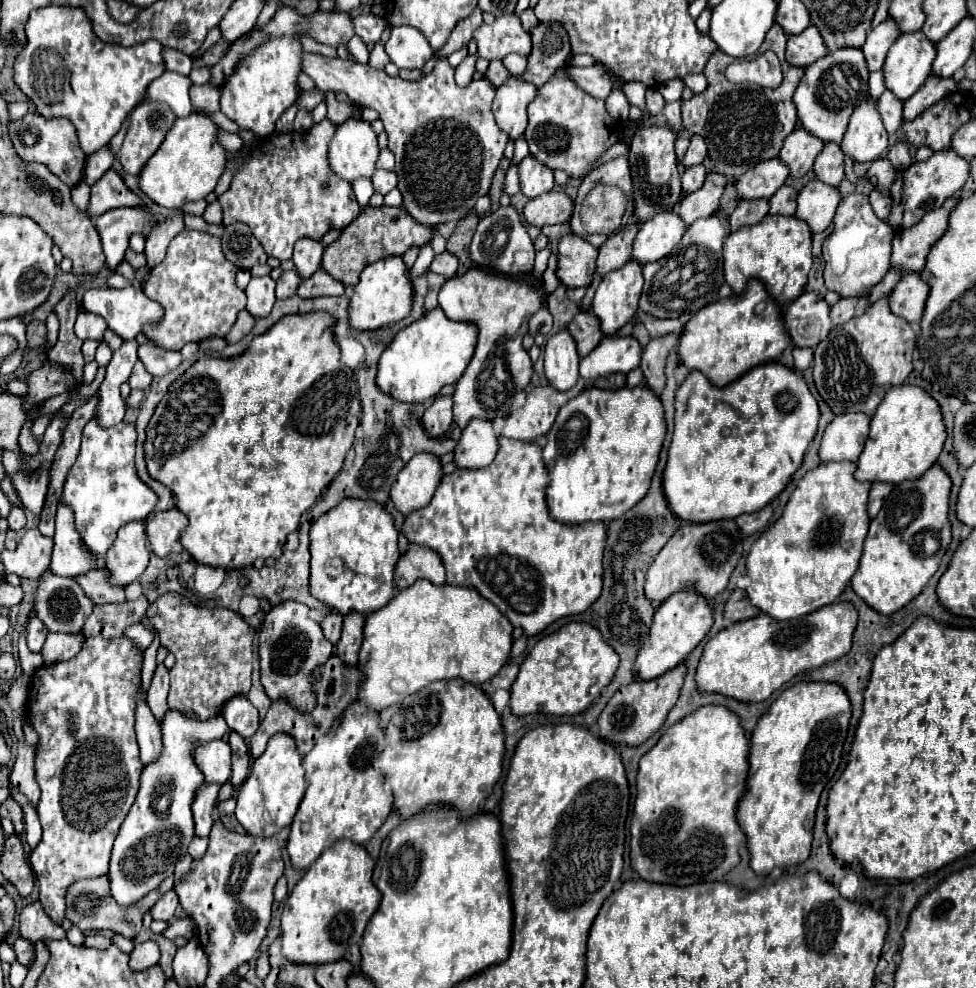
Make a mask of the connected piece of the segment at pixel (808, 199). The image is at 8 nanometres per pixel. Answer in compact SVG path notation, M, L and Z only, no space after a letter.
M813 179L797 195L795 217L805 221L811 233L821 233L831 225L839 201L841 195L835 187L821 183L819 179Z

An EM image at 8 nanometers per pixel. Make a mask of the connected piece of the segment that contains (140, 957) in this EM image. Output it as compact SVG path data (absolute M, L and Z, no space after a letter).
M145 941L135 945L133 953L131 953L131 969L149 969L151 965L155 965L159 961L159 947L155 941Z

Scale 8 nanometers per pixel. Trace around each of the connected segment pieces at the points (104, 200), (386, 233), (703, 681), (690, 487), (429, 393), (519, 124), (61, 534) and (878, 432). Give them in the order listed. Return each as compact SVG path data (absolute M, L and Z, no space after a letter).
M109 169L93 187L91 187L91 199L87 205L89 217L99 217L109 209L117 207L147 207L139 195L127 189L119 173Z
M385 205L379 207L379 209L365 207L361 211L361 215L349 227L345 227L341 231L341 237L325 249L321 267L331 277L343 281L345 287L355 287L357 281L359 281L361 271L367 265L371 265L379 259L391 257L391 255L403 255L411 247L423 247L433 239L435 231L437 231L435 227L417 223L403 207L397 207L397 209L395 207L385 207Z
M835 603L827 605L827 609L819 609L819 613L811 613L811 617L799 617L799 621L775 621L767 617L765 613L733 623L725 629L721 629L713 639L707 641L701 661L697 665L695 683L699 693L721 693L725 697L731 697L741 703L759 703L765 701L773 691L777 691L781 685L791 681L797 673L821 667L825 663L837 661L851 649L851 637L855 631L855 609L847 603Z
M771 361L763 363L731 385L719 389L699 371L691 371L675 395L675 429L663 471L663 493L677 519L691 523L709 523L735 519L743 513L755 513L775 499L793 473L817 433L819 407L807 389L807 383L793 369Z
M435 307L393 337L391 345L379 357L375 383L379 389L383 389L383 393L401 403L425 403L427 399L435 397L441 387L451 385L461 377L473 351L475 329L471 329L471 325L447 319L447 315Z
M511 77L507 85L497 89L493 101L493 113L499 129L503 129L511 139L517 139L525 133L527 127L527 105L535 99L535 85L527 85L519 81L519 77Z
M65 503L57 507L53 543L53 557L49 565L53 575L77 577L79 573L87 573L87 569L97 567L95 557L91 557L85 551L85 545L79 541L79 533L75 533L73 509Z
M901 385L889 389L871 417L871 431L865 449L857 461L855 479L863 483L891 483L899 485L907 479L919 479L931 465L935 465L943 443L945 425L939 403L915 385Z

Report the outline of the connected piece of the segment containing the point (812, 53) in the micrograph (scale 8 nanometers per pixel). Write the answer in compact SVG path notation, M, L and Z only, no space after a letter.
M813 25L807 27L803 33L789 37L787 41L785 59L793 67L807 67L823 55L827 55L827 49L823 45L823 39L819 37L819 31L815 31Z

